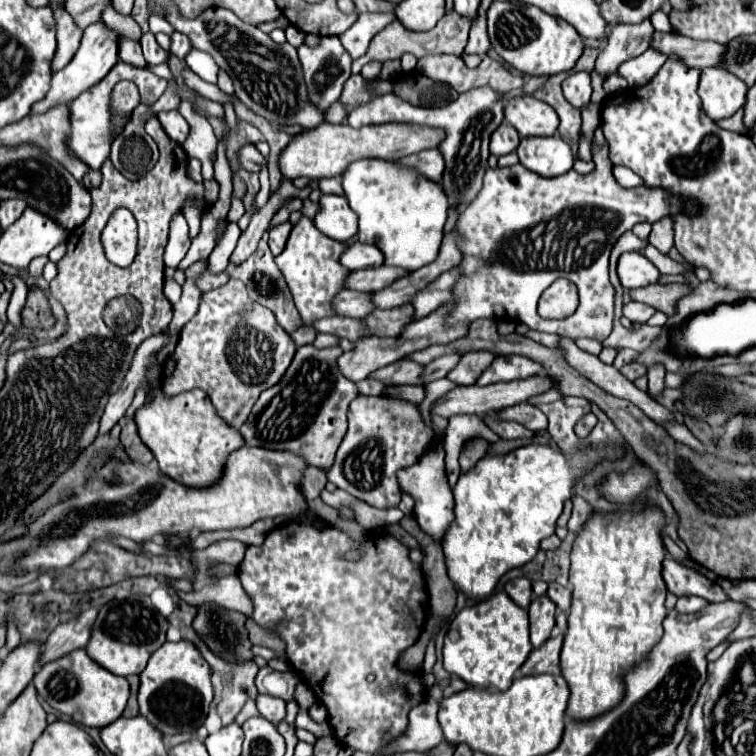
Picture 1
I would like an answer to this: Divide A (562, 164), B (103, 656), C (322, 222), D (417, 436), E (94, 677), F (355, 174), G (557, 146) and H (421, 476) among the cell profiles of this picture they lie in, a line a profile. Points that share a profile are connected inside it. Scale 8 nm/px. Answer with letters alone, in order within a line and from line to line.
A G
B
C
D
E
F
H

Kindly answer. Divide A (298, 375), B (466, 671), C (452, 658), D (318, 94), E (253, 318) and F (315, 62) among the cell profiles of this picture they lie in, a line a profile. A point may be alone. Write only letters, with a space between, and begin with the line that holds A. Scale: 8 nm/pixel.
A
B C
D F
E

